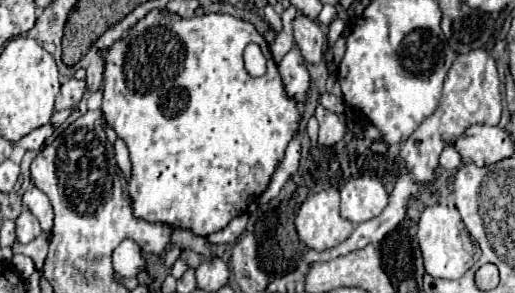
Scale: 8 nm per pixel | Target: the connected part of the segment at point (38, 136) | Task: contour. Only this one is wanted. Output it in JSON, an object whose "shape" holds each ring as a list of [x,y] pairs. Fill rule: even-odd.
{"shape":[[[44,125],[44,127],[28,133],[26,137],[22,137],[16,145],[24,147],[24,149],[30,149],[30,151],[40,151],[42,145],[44,145],[44,141],[46,141],[50,135],[52,135],[52,127],[50,127],[50,125]]]}

